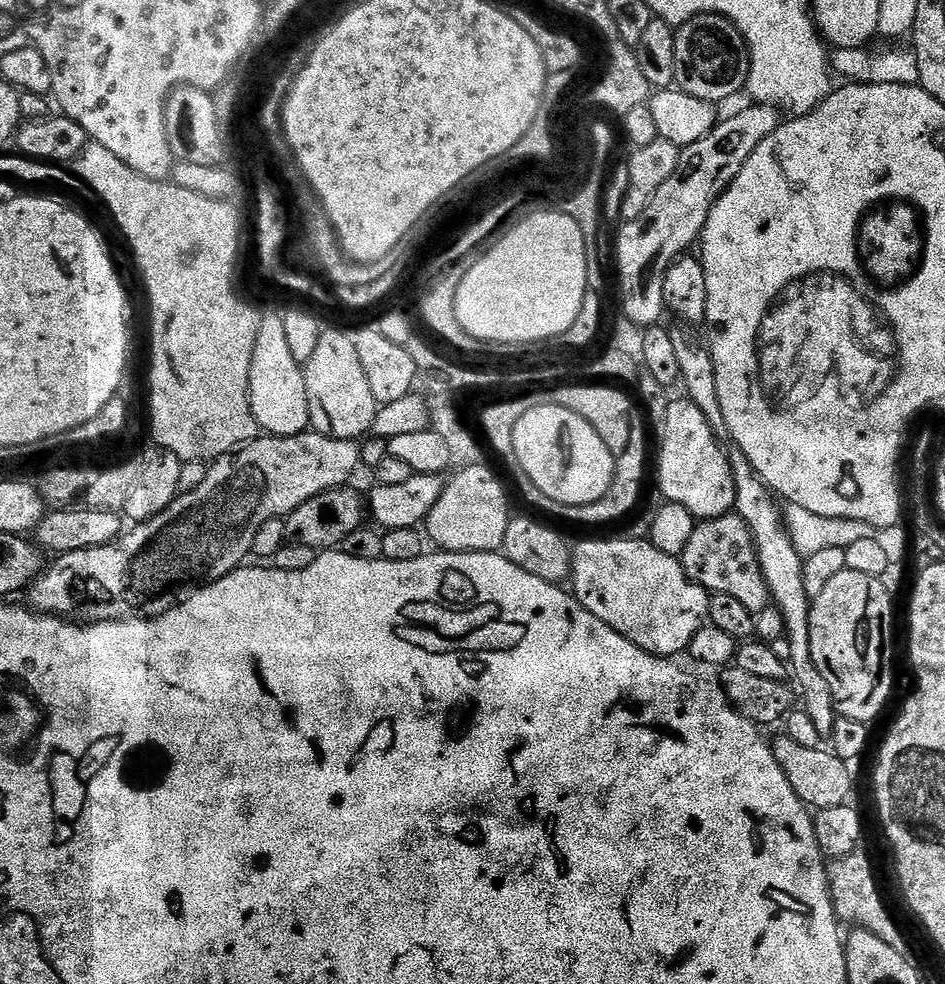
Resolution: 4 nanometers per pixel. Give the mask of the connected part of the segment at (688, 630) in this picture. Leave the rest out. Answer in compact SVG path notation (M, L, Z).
M647 539L584 540L577 548L575 545L571 549L570 555L570 591L581 606L598 618L598 622L606 622L610 630L622 634L622 638L655 656L676 658L679 652L687 653L694 634L698 634L700 627L708 620L710 593L689 578L677 557L662 554L662 550L655 548Z

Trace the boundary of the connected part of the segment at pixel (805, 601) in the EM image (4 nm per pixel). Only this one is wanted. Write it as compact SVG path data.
M729 447L727 453L732 467L732 477L736 483L734 512L735 515L742 517L750 530L752 540L756 544L758 562L762 566L762 574L766 578L766 586L772 595L772 604L784 619L784 635L790 642L790 658L786 663L794 680L796 676L795 683L802 695L802 710L810 714L821 738L831 737L838 713L834 694L830 694L830 685L827 684L826 678L822 678L822 673L814 662L814 653L810 650L810 610L813 600L806 594L804 560L790 538L788 527L784 524L784 508L781 501L753 470L746 454L742 454L740 448Z

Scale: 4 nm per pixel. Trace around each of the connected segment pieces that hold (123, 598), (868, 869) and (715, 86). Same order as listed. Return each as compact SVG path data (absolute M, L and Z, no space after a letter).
M306 431L299 432L296 436L269 436L261 435L259 438L250 441L243 448L232 453L231 456L224 456L221 460L211 461L206 478L202 480L202 486L198 486L189 492L181 491L174 502L170 502L170 506L166 506L166 510L162 510L162 514L158 514L149 520L141 520L135 525L136 528L125 531L120 535L113 544L106 546L94 546L86 550L74 550L73 552L65 552L57 555L56 560L47 565L44 571L40 573L38 579L32 583L32 587L27 589L27 603L31 605L37 612L43 612L50 616L59 616L67 618L73 622L82 624L101 624L107 620L153 620L155 616L166 614L172 608L176 608L179 604L187 600L197 588L203 588L206 584L212 584L215 580L220 580L226 574L230 574L236 568L241 567L245 563L244 559L249 559L252 547L254 546L254 537L258 535L258 530L266 522L277 518L286 518L294 510L298 510L298 506L302 506L302 502L310 502L310 498L314 498L318 494L322 494L331 488L342 488L349 483L348 480L355 474L356 468L361 467L360 462L360 447L361 445L354 440L339 440L338 438L330 438L324 436L320 432Z
M857 850L849 856L839 857L831 865L828 884L832 888L832 905L836 908L836 915L845 925L870 930L872 934L878 934L882 942L894 946L894 950L903 953L909 951L908 944L904 941L904 936L900 933L891 910L884 905L884 896L876 885L876 872L872 869L872 860L864 853L864 850Z
M706 14L690 18L676 28L674 42L676 59L675 87L693 98L719 105L735 92L743 93L748 83L748 43L742 34L726 18L718 14Z

